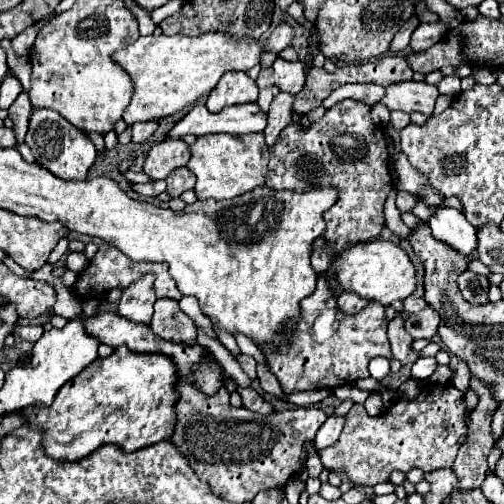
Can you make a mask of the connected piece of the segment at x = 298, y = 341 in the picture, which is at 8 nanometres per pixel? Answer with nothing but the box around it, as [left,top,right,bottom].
[257,273,391,393]

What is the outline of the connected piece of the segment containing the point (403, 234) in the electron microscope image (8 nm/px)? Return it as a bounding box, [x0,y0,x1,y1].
[384,188,411,239]

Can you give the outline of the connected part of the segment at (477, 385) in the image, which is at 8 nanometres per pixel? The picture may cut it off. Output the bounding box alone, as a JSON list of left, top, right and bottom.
[453,379,499,491]

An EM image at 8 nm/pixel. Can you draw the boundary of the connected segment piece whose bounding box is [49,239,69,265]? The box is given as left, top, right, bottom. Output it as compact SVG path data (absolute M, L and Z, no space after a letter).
M61 239L61 241L57 243L57 247L53 249L53 253L49 255L49 263L51 263L51 265L55 265L57 261L61 261L61 259L67 255L67 251L69 251L69 247L67 247L67 245L69 245L69 241L67 241L67 239Z

